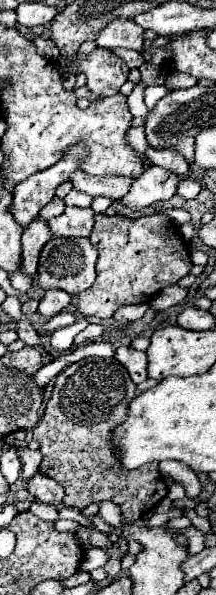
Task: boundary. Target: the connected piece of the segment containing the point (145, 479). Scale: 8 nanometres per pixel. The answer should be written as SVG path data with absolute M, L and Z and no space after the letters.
M114 357L80 359L56 377L52 397L46 403L44 417L32 429L32 437L40 443L40 473L64 487L66 507L84 509L90 503L112 501L120 507L122 523L130 523L146 515L166 497L166 481L160 481L158 462L128 471L122 469L122 461L112 447L112 431L126 421L134 393L136 385L126 367Z

